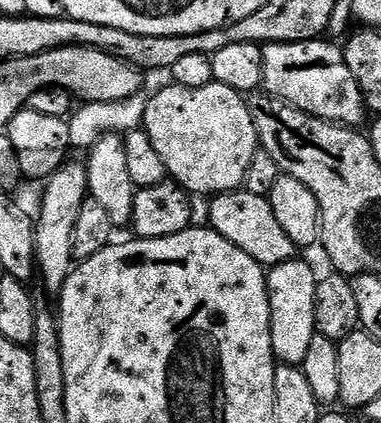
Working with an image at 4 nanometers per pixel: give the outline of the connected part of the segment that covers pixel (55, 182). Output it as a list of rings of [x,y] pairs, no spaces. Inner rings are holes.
[[[65,162],[49,176],[43,185],[44,197],[40,200],[40,217],[35,217],[36,226],[36,266],[38,280],[44,283],[46,291],[52,298],[59,297],[66,286],[66,278],[70,278],[74,267],[74,226],[78,223],[78,210],[82,210],[88,194],[88,169],[83,163]]]

